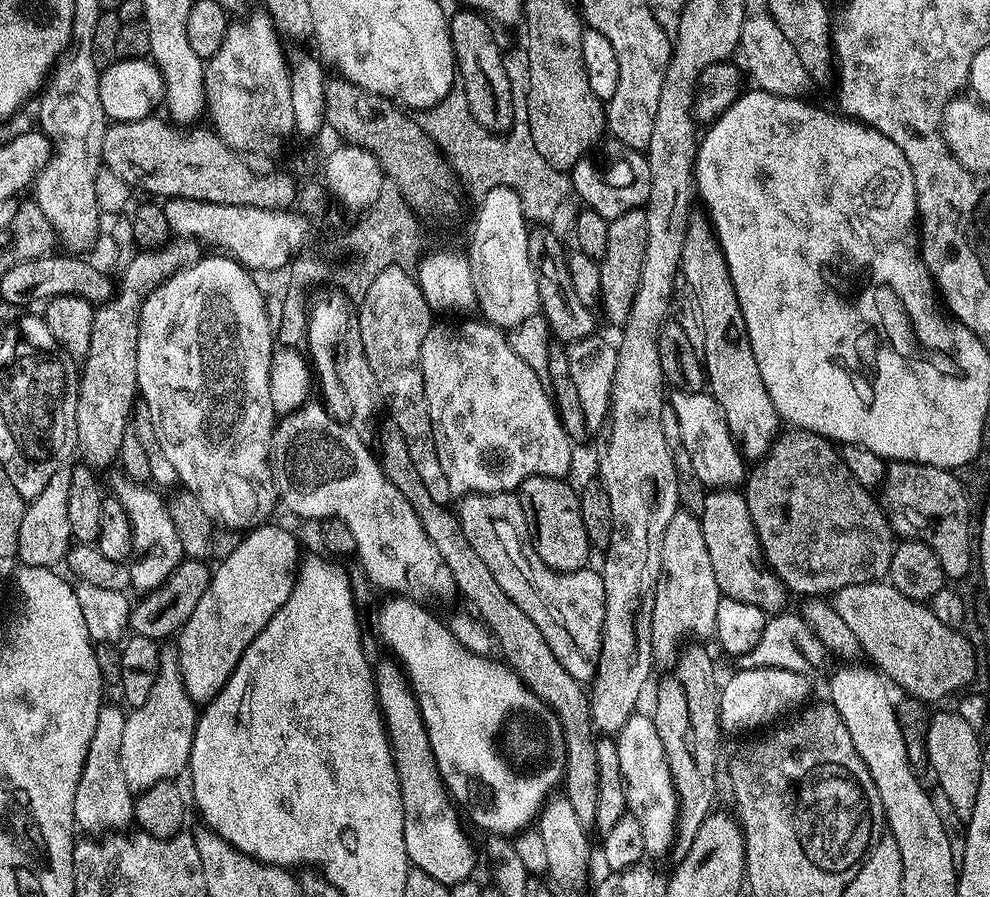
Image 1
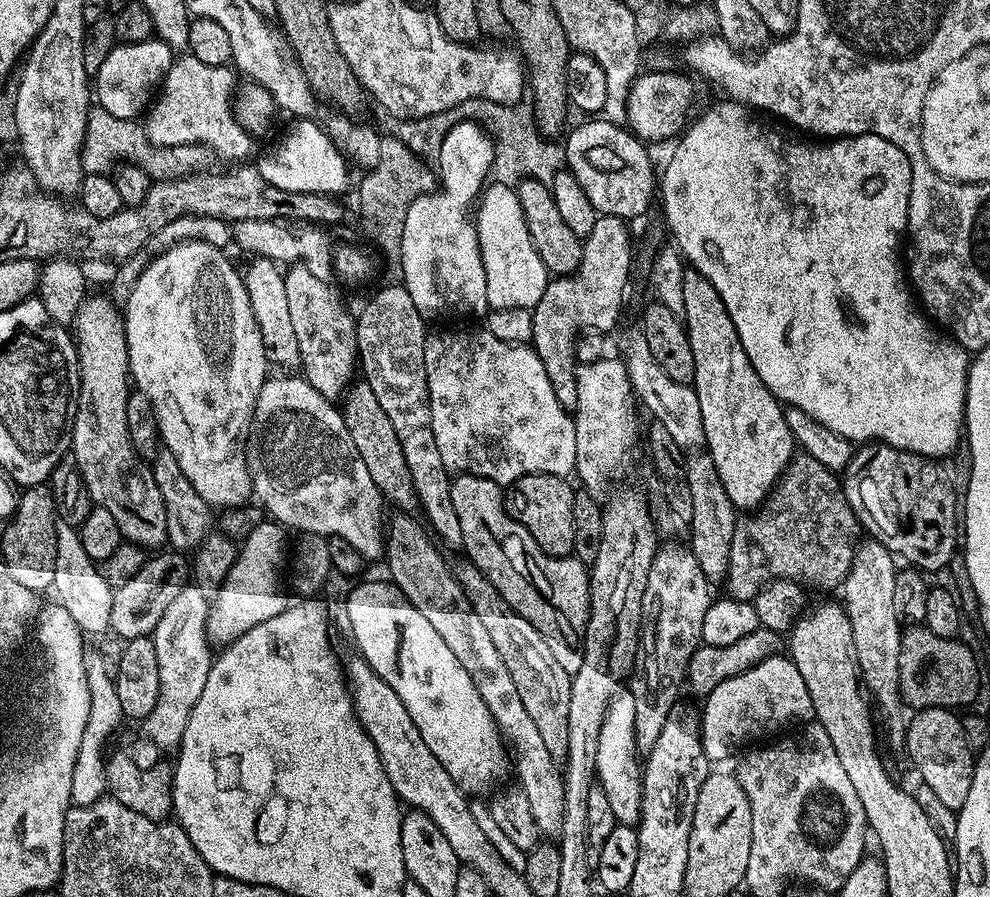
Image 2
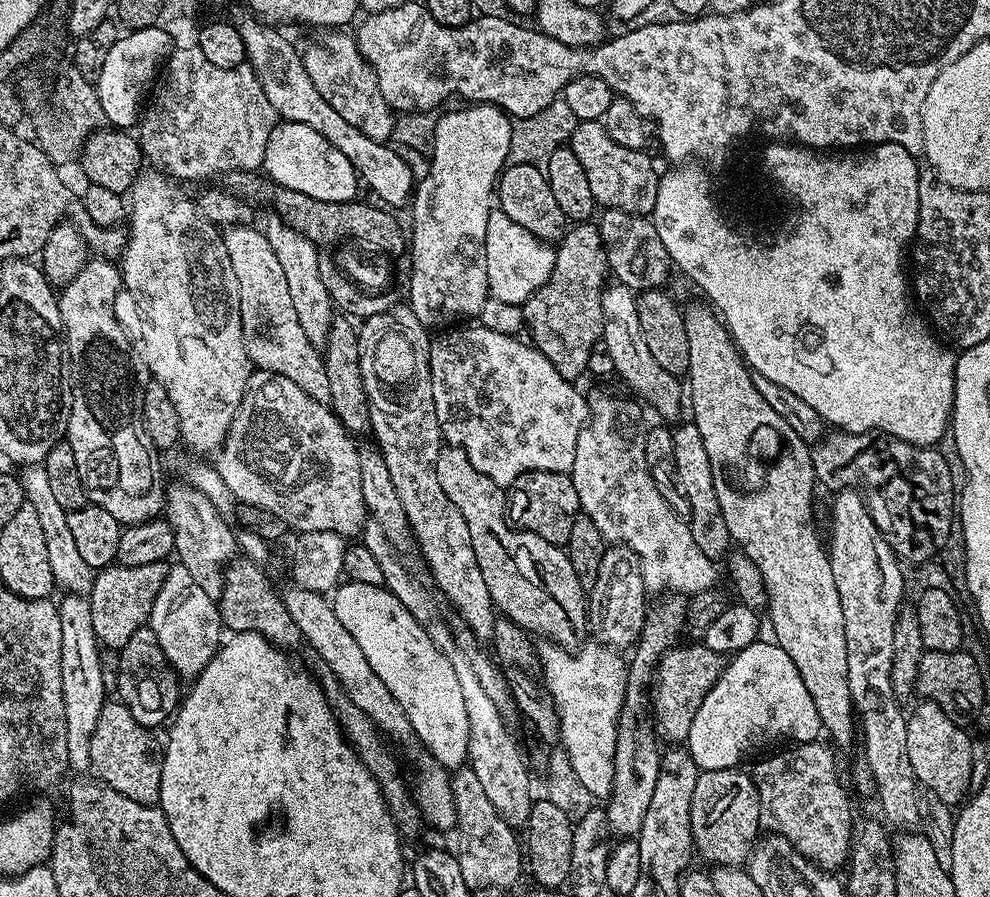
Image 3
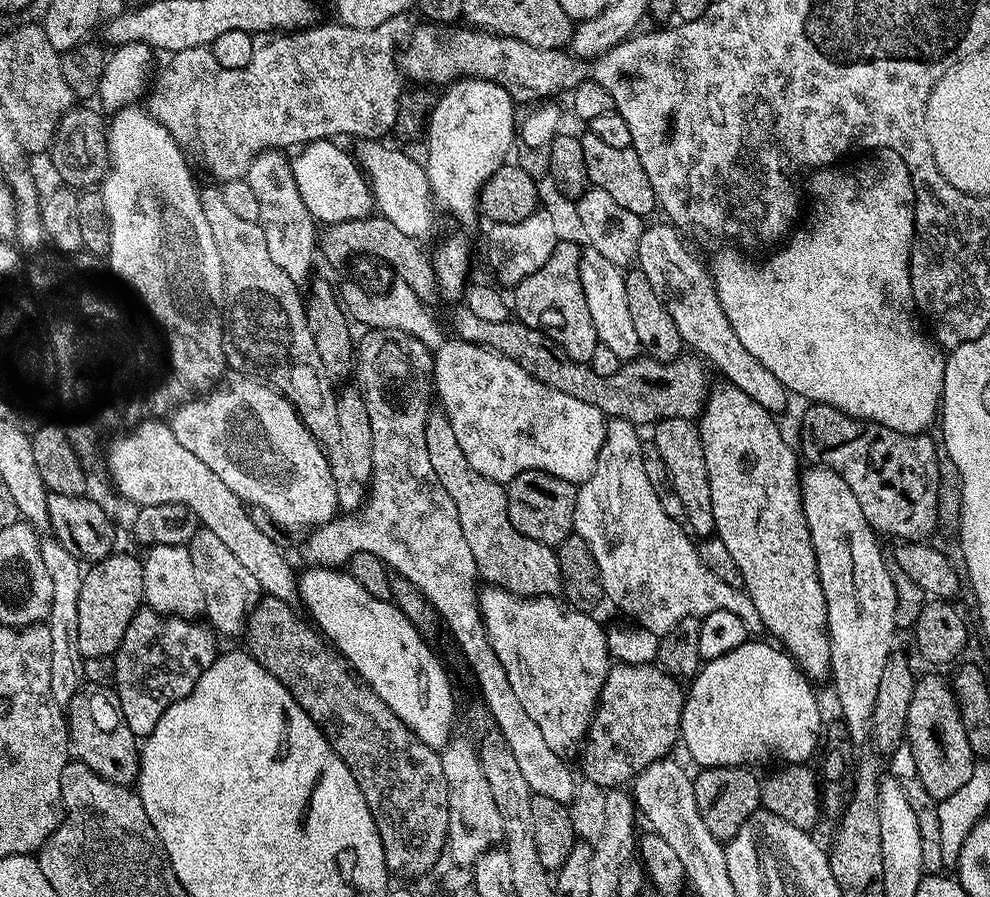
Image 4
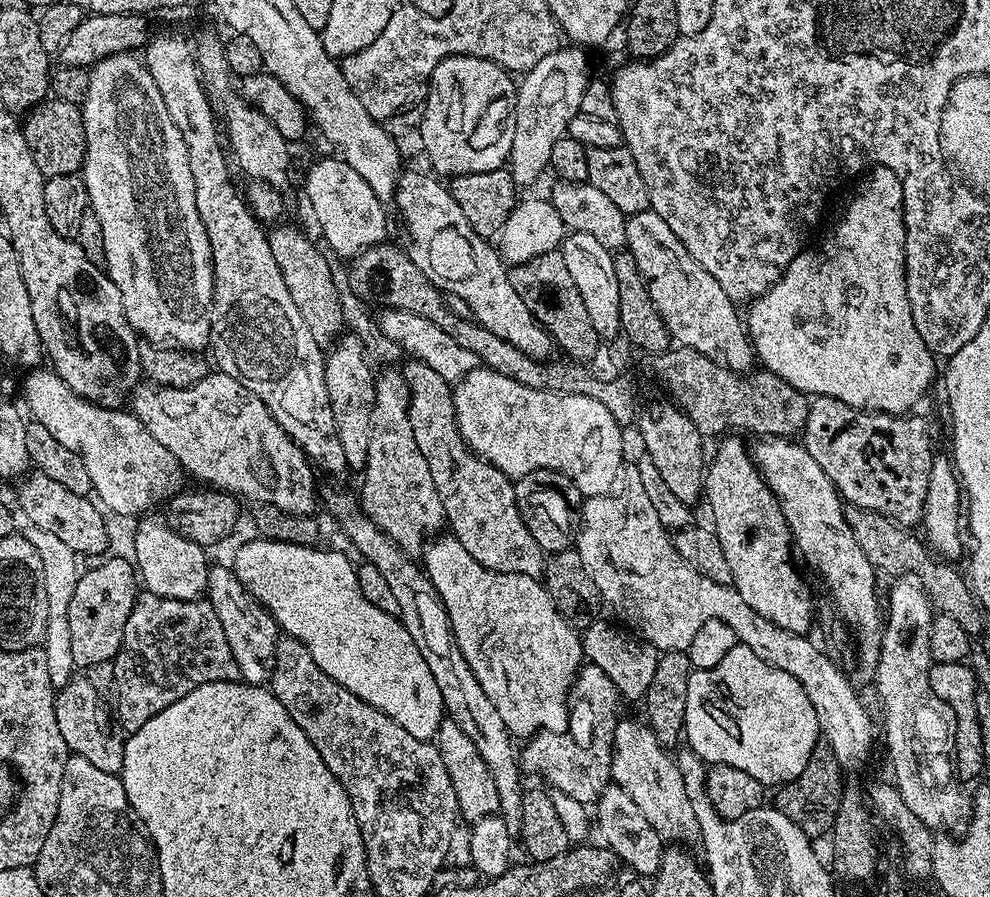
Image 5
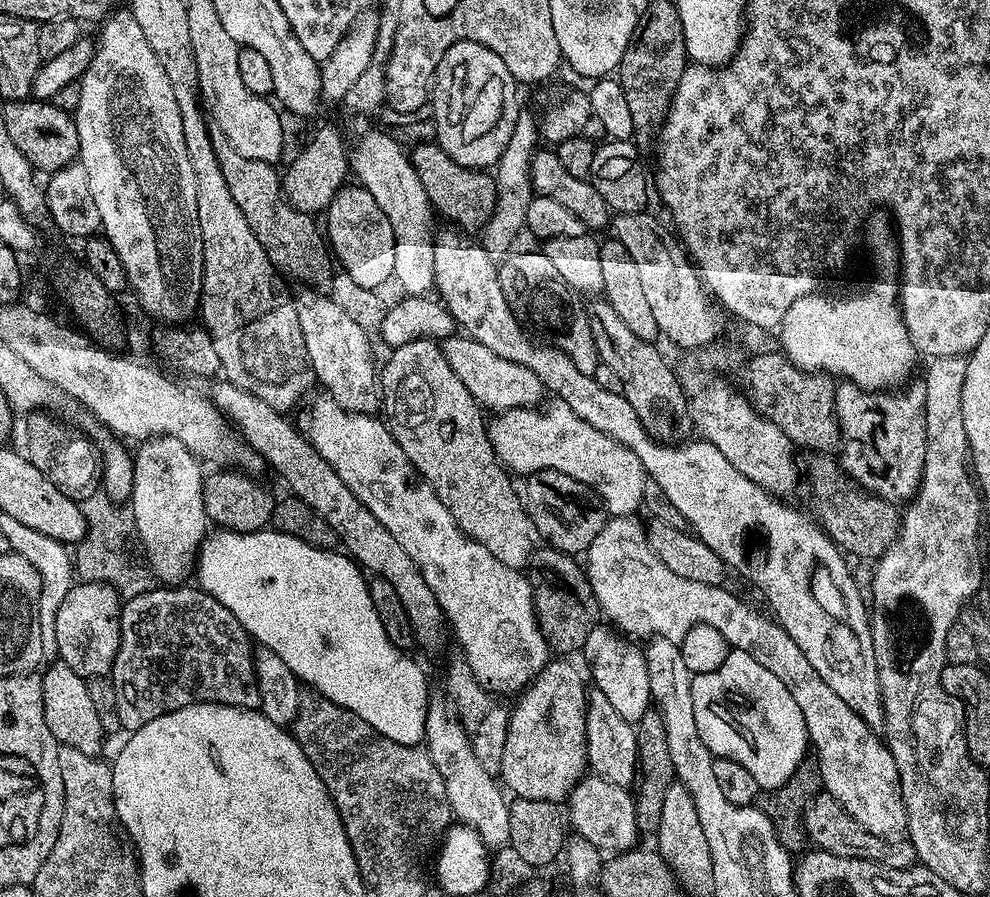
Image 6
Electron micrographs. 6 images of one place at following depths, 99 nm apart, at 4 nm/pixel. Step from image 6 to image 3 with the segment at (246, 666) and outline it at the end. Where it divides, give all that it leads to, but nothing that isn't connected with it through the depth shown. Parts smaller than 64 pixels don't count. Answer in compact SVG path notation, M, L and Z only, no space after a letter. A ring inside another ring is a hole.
M147 626L134 630L134 634L130 634L130 642L119 649L119 654L121 661L116 688L119 699L143 728L156 730L164 719L167 721L175 713L182 699L181 677L170 667L162 646L158 646L152 629Z

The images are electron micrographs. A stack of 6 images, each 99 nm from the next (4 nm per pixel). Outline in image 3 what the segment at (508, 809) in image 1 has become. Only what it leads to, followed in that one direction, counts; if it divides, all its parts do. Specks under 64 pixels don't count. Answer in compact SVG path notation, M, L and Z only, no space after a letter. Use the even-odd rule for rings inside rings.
M344 582L335 589L331 597L334 614L338 614L338 622L350 630L354 642L366 654L366 662L374 666L374 674L386 682L390 694L398 698L398 706L406 710L406 718L410 718L410 726L424 749L435 758L443 768L455 770L468 759L468 719L466 718L466 702L462 702L462 690L458 686L458 677L454 674L454 666L450 666L447 658L430 642L426 630L414 622L414 614L394 598L383 586L366 586L362 582Z

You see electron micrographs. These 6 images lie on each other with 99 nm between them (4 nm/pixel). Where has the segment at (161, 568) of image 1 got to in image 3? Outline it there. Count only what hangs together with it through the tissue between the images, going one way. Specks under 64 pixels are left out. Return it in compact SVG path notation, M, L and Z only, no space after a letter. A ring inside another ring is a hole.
M92 258L70 283L63 285L58 303L72 375L72 405L66 442L70 450L74 450L78 478L82 478L82 486L89 501L102 510L110 510L110 514L114 514L121 525L127 526L155 520L165 511L166 480L160 477L157 453L144 434L144 384L136 377L137 361L134 359L133 341L128 341L128 336L120 329L120 320L116 317L116 295L119 292L122 292L121 269L113 261Z

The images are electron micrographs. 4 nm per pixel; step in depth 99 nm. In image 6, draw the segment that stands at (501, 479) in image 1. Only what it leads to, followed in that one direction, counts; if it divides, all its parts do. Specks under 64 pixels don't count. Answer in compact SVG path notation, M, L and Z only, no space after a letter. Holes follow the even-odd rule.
M553 399L551 403L545 403L541 408L512 408L499 413L496 421L487 425L488 441L501 464L512 474L531 474L538 470L558 470L562 474L570 474L570 478L591 488L612 516L639 513L644 502L646 479L640 459L614 438L602 434L602 430L594 430L590 422L578 418L566 402Z

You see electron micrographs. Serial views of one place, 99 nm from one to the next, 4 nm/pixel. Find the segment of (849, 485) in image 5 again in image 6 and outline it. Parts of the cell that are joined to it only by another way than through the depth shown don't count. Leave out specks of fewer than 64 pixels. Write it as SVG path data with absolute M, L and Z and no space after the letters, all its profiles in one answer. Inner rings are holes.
M912 378L903 386L897 386L891 390L865 390L856 384L840 382L836 385L836 393L834 394L834 406L836 407L836 421L840 427L840 447L838 449L838 463L844 469L846 475L851 478L855 484L865 488L870 494L875 494L889 502L907 502L915 496L916 491L920 488L920 479L922 478L922 470L926 466L926 414L924 407L926 406L926 386L923 379Z

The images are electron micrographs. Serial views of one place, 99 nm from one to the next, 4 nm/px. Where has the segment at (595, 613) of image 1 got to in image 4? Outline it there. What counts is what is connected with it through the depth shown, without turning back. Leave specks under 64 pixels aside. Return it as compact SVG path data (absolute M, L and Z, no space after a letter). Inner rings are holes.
M432 410L426 422L426 451L430 453L430 466L434 466L434 474L438 474L438 482L446 486L446 494L454 498L454 506L458 506L458 522L462 522L462 534L470 545L470 554L474 554L476 571L485 585L504 588L515 596L525 598L556 598L561 595L560 567L555 551L547 544L539 544L514 530L508 517L508 494L505 485L478 474L470 462L466 462L466 454L462 454L462 446L458 446L458 437L454 434L454 426L450 426L450 418L443 410Z

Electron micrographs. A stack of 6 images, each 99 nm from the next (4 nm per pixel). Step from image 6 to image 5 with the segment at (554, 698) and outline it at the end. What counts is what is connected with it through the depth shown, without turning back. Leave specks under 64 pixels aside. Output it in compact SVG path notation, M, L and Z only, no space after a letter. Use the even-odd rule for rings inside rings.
M589 662L585 663L581 667L580 673L576 675L576 681L572 684L567 728L563 732L546 732L541 730L531 737L525 743L528 745L522 748L518 756L521 769L525 773L537 772L545 780L543 783L549 789L562 794L570 794L570 798L574 798L574 802L582 802L585 806L595 805L598 794L609 787L612 779L612 750L618 723L616 711L619 710L620 704L622 704L622 697L619 690L615 688L614 682L598 666Z

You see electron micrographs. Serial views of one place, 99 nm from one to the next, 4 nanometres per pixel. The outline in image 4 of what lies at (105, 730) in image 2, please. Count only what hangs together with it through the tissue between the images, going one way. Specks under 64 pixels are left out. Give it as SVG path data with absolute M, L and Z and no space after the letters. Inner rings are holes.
M55 538L41 539L42 558L46 562L46 571L50 578L54 578L54 602L50 606L50 614L46 621L46 627L50 630L50 694L54 694L54 702L61 706L76 697L81 691L84 680L84 660L76 643L78 642L78 600L82 594L82 582L85 569L81 561L66 546L62 546Z

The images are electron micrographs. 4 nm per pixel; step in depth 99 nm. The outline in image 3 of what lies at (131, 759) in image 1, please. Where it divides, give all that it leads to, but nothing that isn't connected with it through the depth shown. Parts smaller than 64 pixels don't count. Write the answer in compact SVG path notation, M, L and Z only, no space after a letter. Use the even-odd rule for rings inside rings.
M179 562L169 567L162 588L154 598L147 627L152 629L158 646L162 646L162 652L166 654L170 667L177 676L188 682L195 681L202 674L202 670L206 670L222 643L222 625L217 601L210 594L206 594L206 590L202 590L198 582L194 582L190 570L186 570L186 566Z

